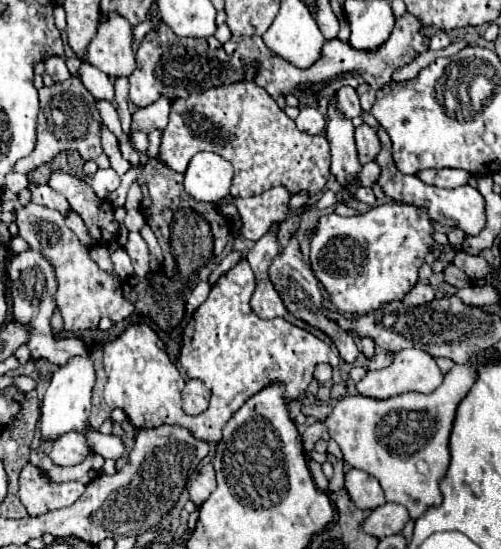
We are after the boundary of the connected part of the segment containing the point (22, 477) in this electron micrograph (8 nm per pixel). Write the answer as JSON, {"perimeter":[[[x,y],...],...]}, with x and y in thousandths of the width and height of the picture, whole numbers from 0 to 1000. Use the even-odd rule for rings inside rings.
{"perimeter":[[[54,843],[38,862],[38,905],[62,942],[146,920],[166,894],[166,880],[110,880],[90,858],[62,843]]]}

